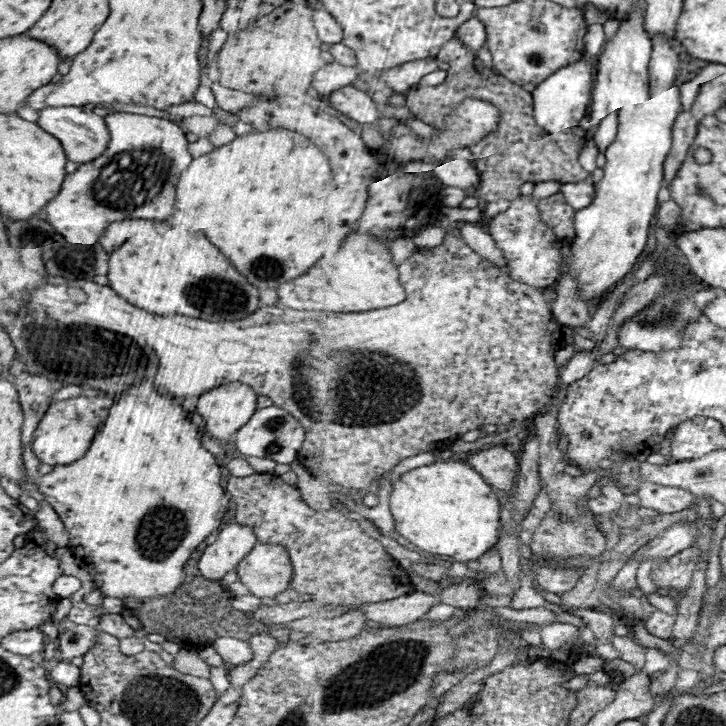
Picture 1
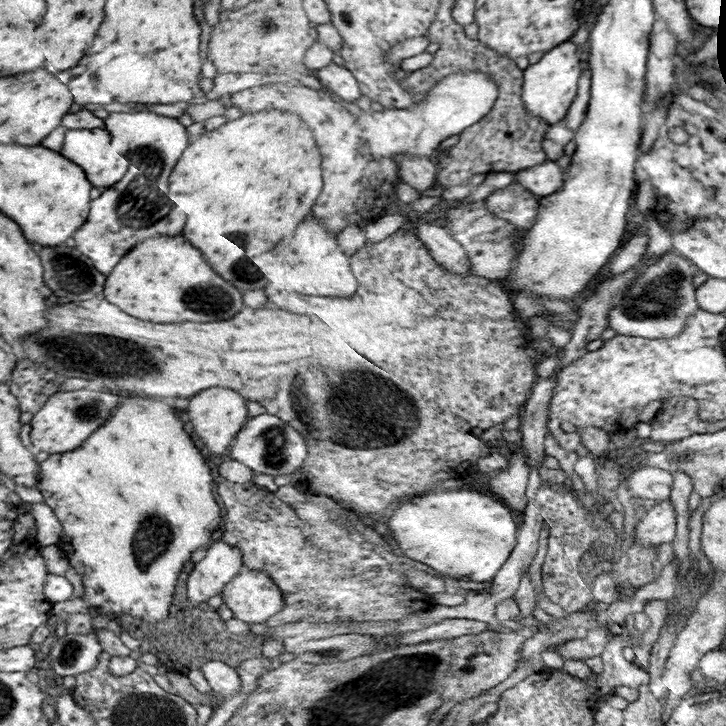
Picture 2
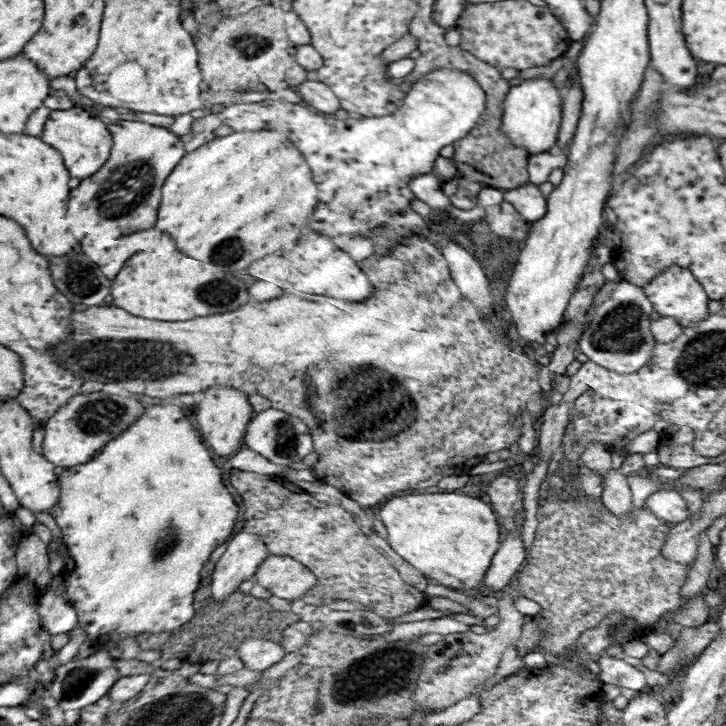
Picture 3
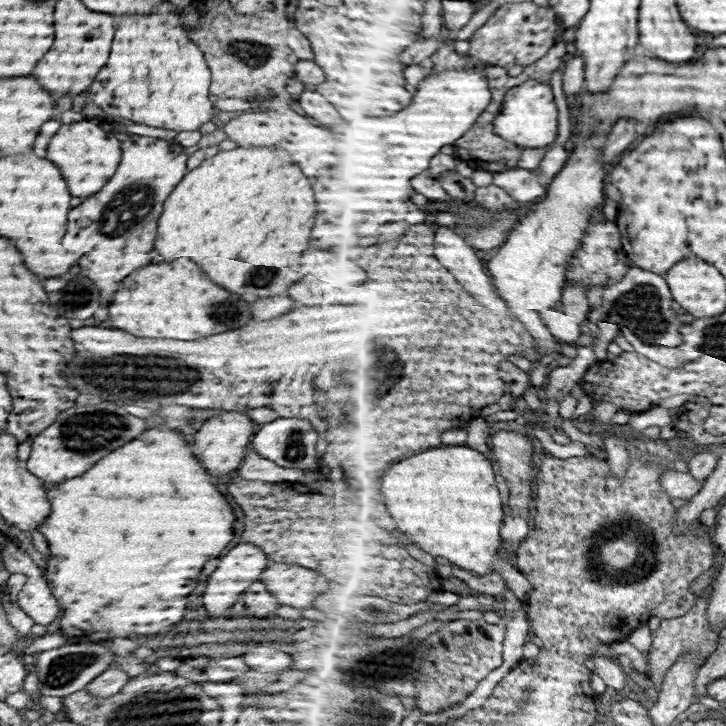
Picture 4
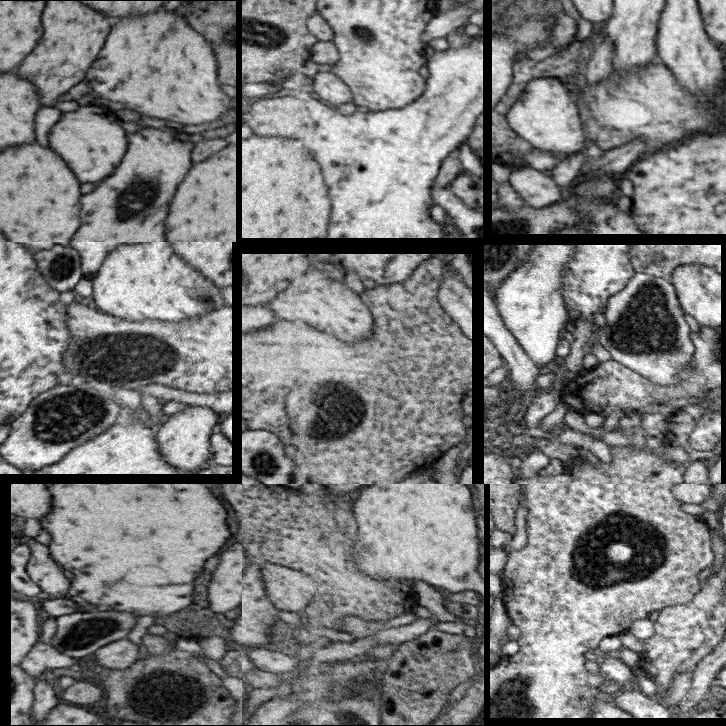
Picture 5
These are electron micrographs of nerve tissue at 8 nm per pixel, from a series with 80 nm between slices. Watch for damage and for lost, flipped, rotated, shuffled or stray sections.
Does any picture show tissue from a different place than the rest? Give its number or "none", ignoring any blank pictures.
none

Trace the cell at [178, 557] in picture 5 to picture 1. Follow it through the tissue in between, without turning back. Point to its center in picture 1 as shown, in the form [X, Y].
[146, 494]

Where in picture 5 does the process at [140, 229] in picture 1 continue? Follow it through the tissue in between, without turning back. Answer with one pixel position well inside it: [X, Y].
[147, 281]

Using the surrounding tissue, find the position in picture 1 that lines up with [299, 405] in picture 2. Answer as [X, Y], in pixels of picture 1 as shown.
[305, 395]

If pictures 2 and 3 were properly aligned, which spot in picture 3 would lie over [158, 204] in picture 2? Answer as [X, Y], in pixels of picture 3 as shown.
[135, 191]

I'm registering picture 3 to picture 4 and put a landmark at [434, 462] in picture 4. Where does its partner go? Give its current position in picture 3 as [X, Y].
[430, 502]

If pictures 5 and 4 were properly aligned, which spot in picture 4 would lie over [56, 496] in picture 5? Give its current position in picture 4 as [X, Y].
[60, 508]

